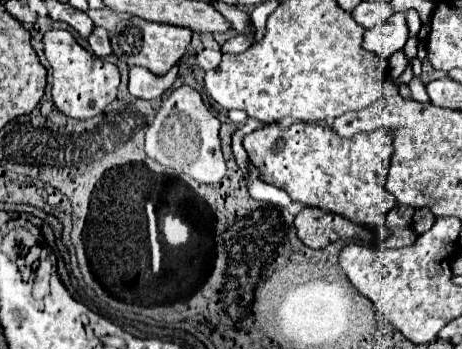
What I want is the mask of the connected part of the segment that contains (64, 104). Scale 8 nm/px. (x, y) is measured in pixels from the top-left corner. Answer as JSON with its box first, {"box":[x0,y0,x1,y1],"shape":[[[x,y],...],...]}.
{"box":[43,31,121,119],"shape":[[[47,31],[43,35],[43,45],[45,57],[53,69],[53,103],[61,113],[73,119],[89,119],[103,111],[117,97],[121,81],[117,65],[103,61],[95,53],[83,49],[69,31]]]}

